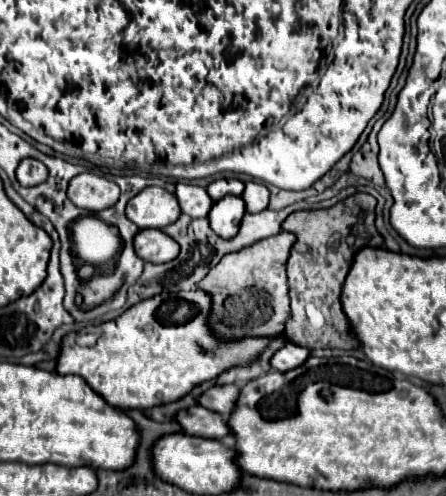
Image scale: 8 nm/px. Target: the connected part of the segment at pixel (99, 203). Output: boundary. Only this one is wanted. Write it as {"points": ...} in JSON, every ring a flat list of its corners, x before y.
{"points":[[82,173,70,181,70,201,88,211,102,211,120,197,118,185,101,174]]}

